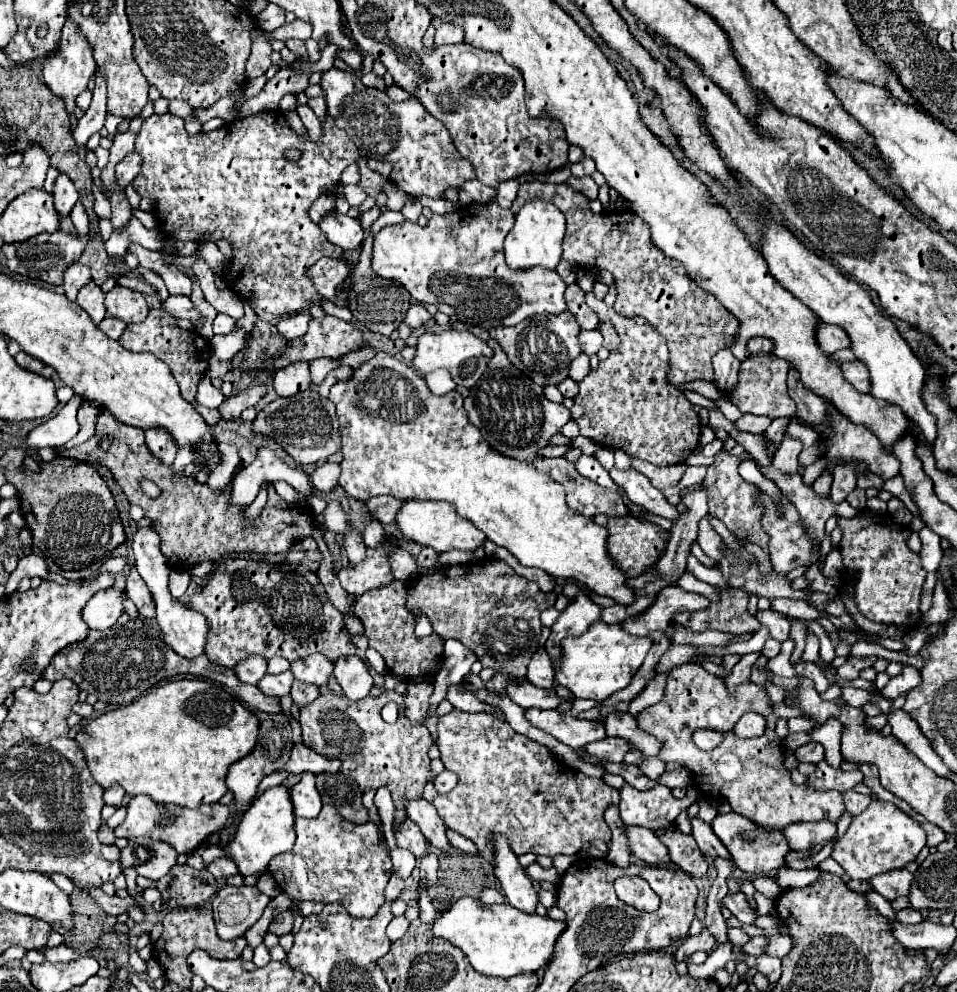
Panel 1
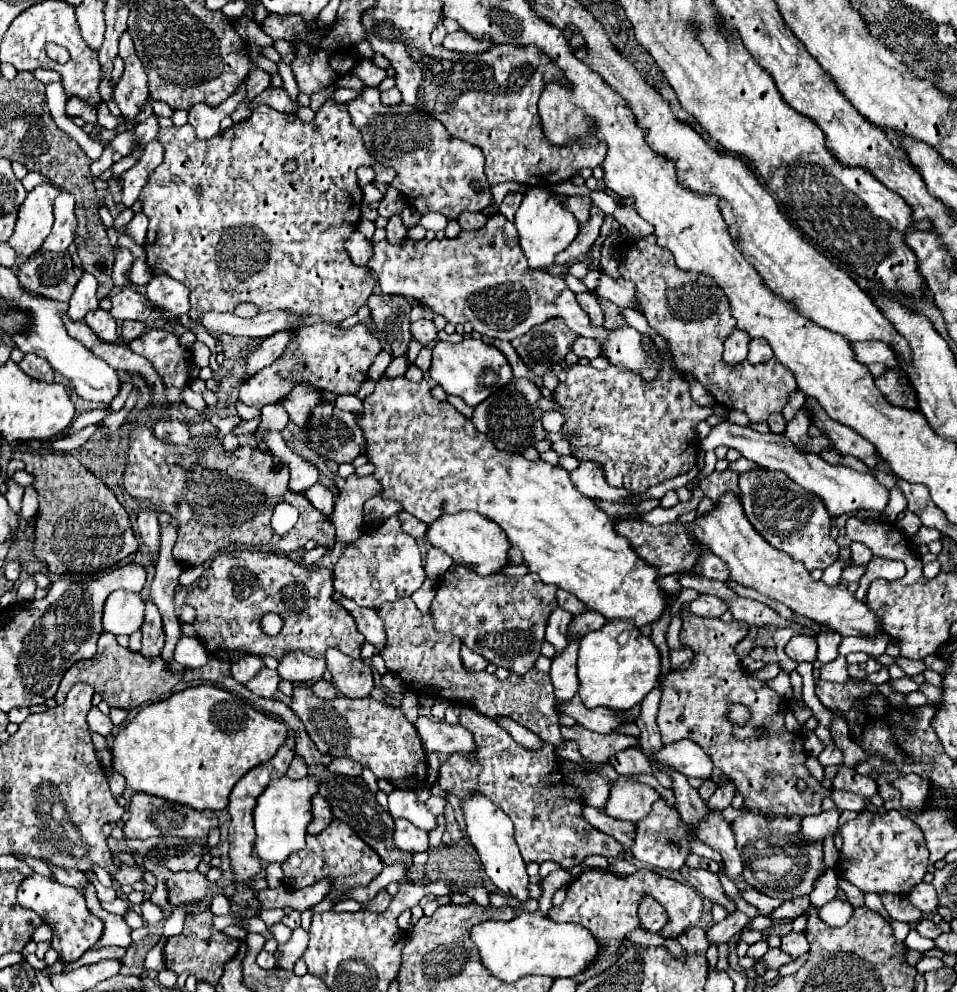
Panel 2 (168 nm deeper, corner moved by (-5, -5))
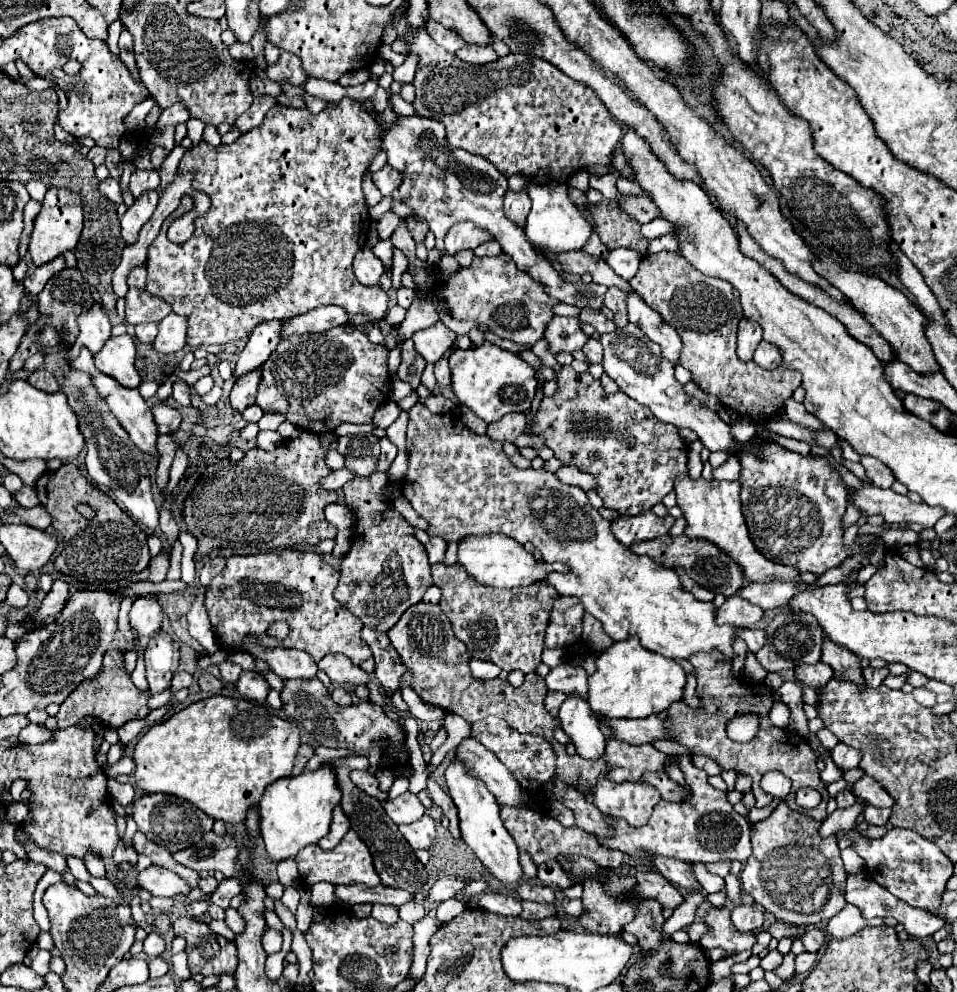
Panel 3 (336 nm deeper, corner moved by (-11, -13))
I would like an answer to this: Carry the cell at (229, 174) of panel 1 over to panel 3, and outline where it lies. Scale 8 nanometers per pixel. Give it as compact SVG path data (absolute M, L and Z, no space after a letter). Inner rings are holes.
M342 98L338 104L334 104L332 108L322 110L320 114L310 114L306 106L302 108L292 108L292 106L272 106L270 112L266 114L266 118L262 120L262 124L246 134L242 134L236 142L232 144L222 144L218 148L200 142L196 148L190 148L186 152L186 156L180 162L180 172L190 172L194 170L198 176L194 180L194 190L200 190L204 194L210 196L212 200L212 208L204 214L196 218L196 232L192 236L192 240L184 242L184 244L174 244L168 240L166 230L170 226L172 220L180 218L184 212L190 212L194 208L192 196L182 196L180 206L164 220L160 234L156 236L156 240L150 244L148 248L148 258L146 258L147 282L146 291L166 300L171 304L174 314L182 314L188 318L188 336L186 336L186 344L192 348L198 346L210 346L210 344L228 344L228 342L236 342L242 338L248 338L250 332L266 320L282 320L282 318L290 318L290 316L300 316L306 314L322 304L336 304L342 306L354 326L372 322L372 320L382 320L388 312L388 296L386 292L374 290L374 288L366 288L362 284L358 284L358 280L354 280L354 272L352 272L352 260L354 254L358 252L358 248L362 248L364 240L366 240L366 232L370 230L370 214L362 196L362 176L364 172L370 168L370 162L374 160L374 156L380 152L380 140L382 140L382 130L378 126L378 122L366 112L362 110L358 100L352 98Z

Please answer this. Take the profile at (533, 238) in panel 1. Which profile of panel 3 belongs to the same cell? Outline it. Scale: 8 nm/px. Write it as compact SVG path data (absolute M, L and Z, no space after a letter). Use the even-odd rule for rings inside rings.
M530 182L528 194L532 198L532 210L528 214L528 224L526 224L524 232L536 250L540 250L544 256L548 256L552 252L560 254L560 252L580 250L588 242L588 238L592 234L592 224L580 212L580 208L570 200L568 184L534 184L534 182Z

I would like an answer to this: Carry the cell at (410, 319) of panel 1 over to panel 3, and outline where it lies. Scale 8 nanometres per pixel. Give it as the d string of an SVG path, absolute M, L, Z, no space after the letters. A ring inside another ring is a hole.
M442 322L430 326L430 328L424 328L424 330L418 330L414 332L412 336L414 340L414 346L416 346L416 352L430 364L434 364L436 360L440 360L446 350L452 346L452 342L456 340L456 334L446 328Z

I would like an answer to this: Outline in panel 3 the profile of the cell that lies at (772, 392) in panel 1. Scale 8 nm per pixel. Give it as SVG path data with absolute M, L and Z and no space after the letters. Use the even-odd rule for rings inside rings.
M658 252L644 256L640 262L640 268L636 276L630 280L630 286L642 296L646 304L650 304L652 310L656 310L666 324L674 326L676 332L680 334L684 342L684 350L680 354L680 364L690 370L692 382L698 384L706 394L716 396L724 406L736 410L738 414L746 412L746 418L754 424L766 424L766 420L784 408L784 402L792 396L792 392L800 386L800 376L792 368L786 368L784 364L774 368L774 370L764 370L754 364L754 360L742 362L736 354L736 330L738 322L742 318L742 308L738 300L738 290L736 290L736 300L734 300L734 286L726 280L706 276L698 272L690 262L686 262L682 256L674 252Z

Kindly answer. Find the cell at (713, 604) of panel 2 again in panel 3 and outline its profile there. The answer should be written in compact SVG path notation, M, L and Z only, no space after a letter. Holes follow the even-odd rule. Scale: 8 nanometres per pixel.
M736 594L736 596L726 598L722 608L718 608L716 622L732 624L738 628L752 628L762 618L762 614L764 614L764 610L760 606L754 606Z

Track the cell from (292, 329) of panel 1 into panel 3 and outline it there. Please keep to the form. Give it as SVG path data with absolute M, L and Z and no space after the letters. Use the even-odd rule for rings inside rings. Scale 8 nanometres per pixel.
M260 368L254 370L254 372L250 372L250 374L246 374L246 376L242 376L242 378L234 384L234 388L232 388L232 392L230 392L230 406L232 406L238 414L242 414L244 408L248 408L248 406L254 404L258 382L260 382Z

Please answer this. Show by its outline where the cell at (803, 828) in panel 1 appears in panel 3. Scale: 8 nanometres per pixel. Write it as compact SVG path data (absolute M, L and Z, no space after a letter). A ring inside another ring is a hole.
M856 802L856 804L850 806L850 808L842 808L842 810L838 808L834 814L830 814L830 816L822 822L822 826L820 826L820 836L826 838L826 836L832 836L832 834L842 834L842 832L852 830L864 806L866 806L866 802Z

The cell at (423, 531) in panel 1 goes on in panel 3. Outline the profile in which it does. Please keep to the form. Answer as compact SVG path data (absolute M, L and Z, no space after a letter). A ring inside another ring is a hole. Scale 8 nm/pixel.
M494 534L494 536L468 536L458 546L458 562L468 570L470 576L476 578L478 584L492 586L492 588L518 588L530 586L534 582L542 582L550 572L568 572L566 564L554 562L536 562L534 554L526 552L522 544L510 540L508 536Z

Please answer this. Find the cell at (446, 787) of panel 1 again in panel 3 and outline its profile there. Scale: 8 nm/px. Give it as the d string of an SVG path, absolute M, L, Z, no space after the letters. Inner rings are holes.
M422 816L418 822L400 826L400 832L414 850L420 850L420 848L428 850L434 844L434 838L436 838L434 826L436 826L436 822L430 816Z

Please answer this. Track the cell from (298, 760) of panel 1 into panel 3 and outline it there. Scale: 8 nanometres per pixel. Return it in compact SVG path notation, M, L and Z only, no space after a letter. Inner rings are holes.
M354 770L354 772L350 774L350 778L352 778L354 784L356 784L360 790L364 790L366 794L370 794L370 796L374 796L374 798L378 798L378 800L384 800L384 798L386 798L386 792L382 792L382 790L378 788L378 780L376 780L374 774L362 772L362 770Z

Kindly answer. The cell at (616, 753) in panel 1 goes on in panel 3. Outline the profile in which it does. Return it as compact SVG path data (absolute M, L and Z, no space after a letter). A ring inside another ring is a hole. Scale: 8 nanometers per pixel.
M666 772L648 774L648 776L642 778L642 780L644 780L644 782L650 782L652 786L656 786L656 790L658 790L658 792L662 794L662 798L668 800L668 802L680 802L680 800L684 800L684 798L688 796L688 790L682 788L680 784L672 782L672 780L666 776Z

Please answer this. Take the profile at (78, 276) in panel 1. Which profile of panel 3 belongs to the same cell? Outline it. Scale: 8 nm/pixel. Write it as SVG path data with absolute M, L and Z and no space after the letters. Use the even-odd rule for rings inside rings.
M94 304L92 310L88 310L86 314L82 314L78 318L78 326L80 326L80 334L76 338L74 348L70 348L66 358L78 356L80 348L88 348L92 354L100 352L102 344L110 338L110 330L112 330L108 316L104 314L104 310L98 304Z

